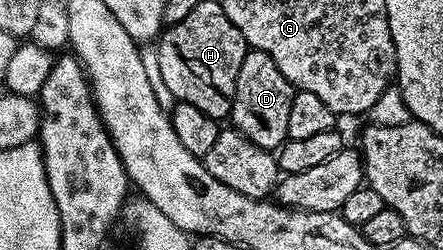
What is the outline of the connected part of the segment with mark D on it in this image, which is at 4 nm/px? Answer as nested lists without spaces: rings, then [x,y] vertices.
[[[250,49],[240,63],[240,75],[236,79],[234,102],[230,108],[229,120],[233,128],[243,133],[256,147],[277,151],[288,139],[288,115],[292,108],[295,88],[272,63],[270,56],[259,49]]]

